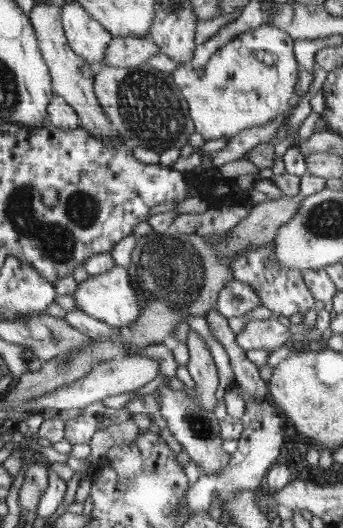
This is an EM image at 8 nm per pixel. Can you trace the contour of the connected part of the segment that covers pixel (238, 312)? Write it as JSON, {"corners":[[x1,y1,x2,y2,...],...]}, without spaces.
{"corners":[[232,280,222,288,218,298,217,308,227,318,250,317,254,308,260,305,254,287,242,283,242,281]]}

